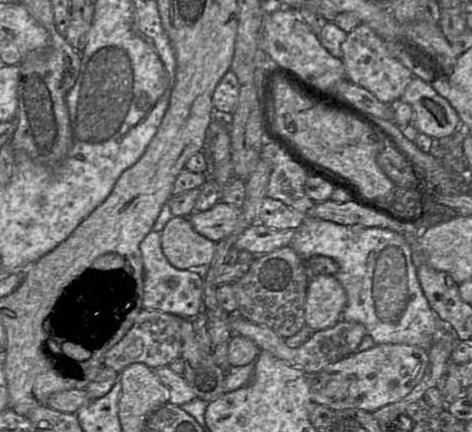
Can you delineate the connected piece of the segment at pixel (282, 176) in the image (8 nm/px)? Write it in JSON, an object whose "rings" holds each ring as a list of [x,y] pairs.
{"rings":[[[267,140],[261,148],[260,159],[266,160],[271,166],[266,196],[281,201],[308,217],[308,212],[315,202],[304,191],[308,178],[305,170],[278,144]]]}

